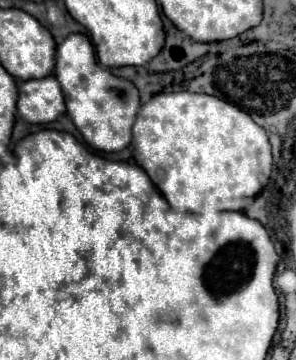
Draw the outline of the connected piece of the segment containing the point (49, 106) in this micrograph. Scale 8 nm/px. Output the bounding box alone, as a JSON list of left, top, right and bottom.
[17,79,65,123]

